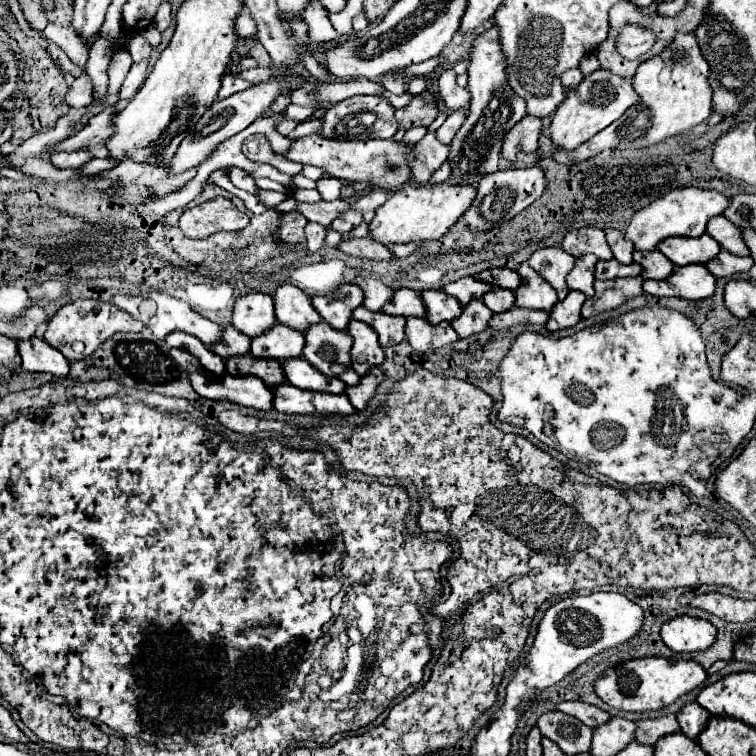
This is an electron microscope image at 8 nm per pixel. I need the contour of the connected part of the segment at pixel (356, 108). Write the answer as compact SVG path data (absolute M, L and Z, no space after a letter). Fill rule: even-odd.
M352 96L326 110L322 134L336 140L368 140L368 138L392 138L398 132L394 118L394 106L382 96Z

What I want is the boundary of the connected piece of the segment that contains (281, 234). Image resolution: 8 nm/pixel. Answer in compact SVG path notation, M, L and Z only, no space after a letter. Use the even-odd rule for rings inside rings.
M288 212L282 216L280 228L278 228L278 238L280 242L306 242L304 238L304 226L306 226L306 218L300 212Z

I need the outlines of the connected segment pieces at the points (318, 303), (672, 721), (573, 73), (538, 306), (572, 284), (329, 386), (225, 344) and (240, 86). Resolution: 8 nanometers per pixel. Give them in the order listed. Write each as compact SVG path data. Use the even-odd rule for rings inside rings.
M344 284L330 296L312 298L312 304L318 310L318 314L336 330L348 328L354 308L362 306L362 302L364 302L364 294L354 284Z
M668 714L668 716L662 716L662 718L654 718L654 720L640 720L638 730L636 730L636 740L640 744L656 746L656 742L662 736L676 734L676 732L680 732L678 720L676 720L674 714Z
M574 68L574 70L568 70L566 74L562 74L564 88L576 88L582 80L584 80L584 74L580 68Z
M528 264L518 266L516 270L522 276L522 286L514 292L516 294L516 306L528 308L528 310L544 310L550 312L554 304L558 302L554 288L534 270L530 270Z
M586 254L580 260L576 260L576 266L570 270L570 274L566 276L566 284L568 290L578 290L584 292L588 298L594 296L594 270L596 270L598 258L594 258L594 254Z
M296 358L282 364L286 380L294 384L300 390L312 390L312 392L328 392L328 394L344 394L346 384L338 378L326 378L324 374L318 374L314 366L310 366L306 360Z
M226 326L226 338L222 338L222 342L212 348L212 352L224 360L230 356L246 356L250 352L250 342L252 340L246 334L234 330L232 326Z
M226 74L226 76L222 78L222 86L220 86L218 98L228 98L228 96L232 96L232 94L240 92L240 90L246 90L246 88L250 88L250 86L252 86L250 82L242 80L242 78L234 76L234 74Z

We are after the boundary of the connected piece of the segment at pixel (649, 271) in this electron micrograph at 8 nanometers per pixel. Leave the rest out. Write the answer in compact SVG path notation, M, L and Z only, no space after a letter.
M658 250L650 252L650 254L642 254L642 252L634 252L634 262L638 262L644 268L644 278L654 278L654 280L664 280L674 272L674 264Z

